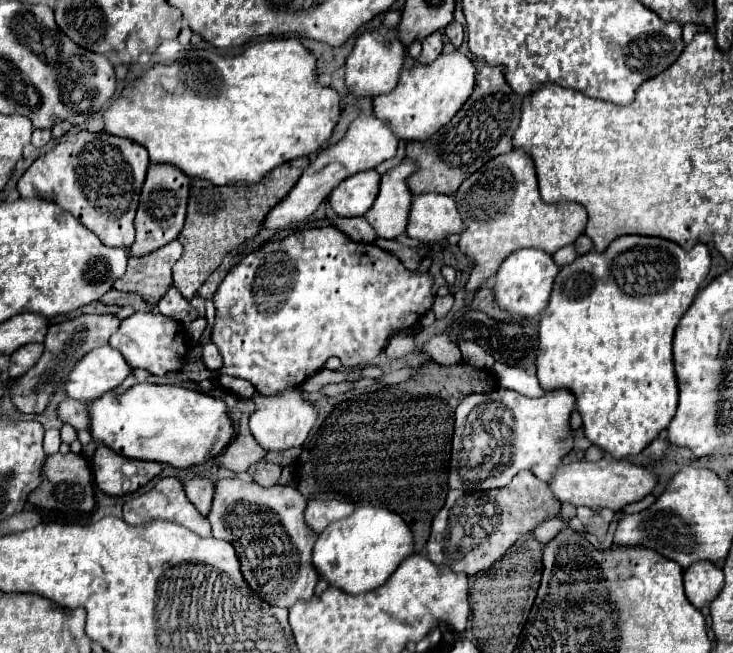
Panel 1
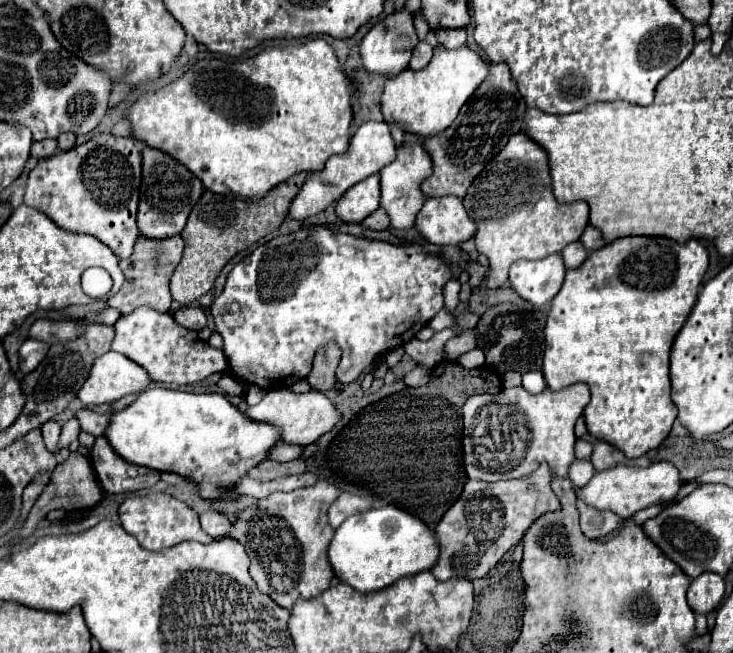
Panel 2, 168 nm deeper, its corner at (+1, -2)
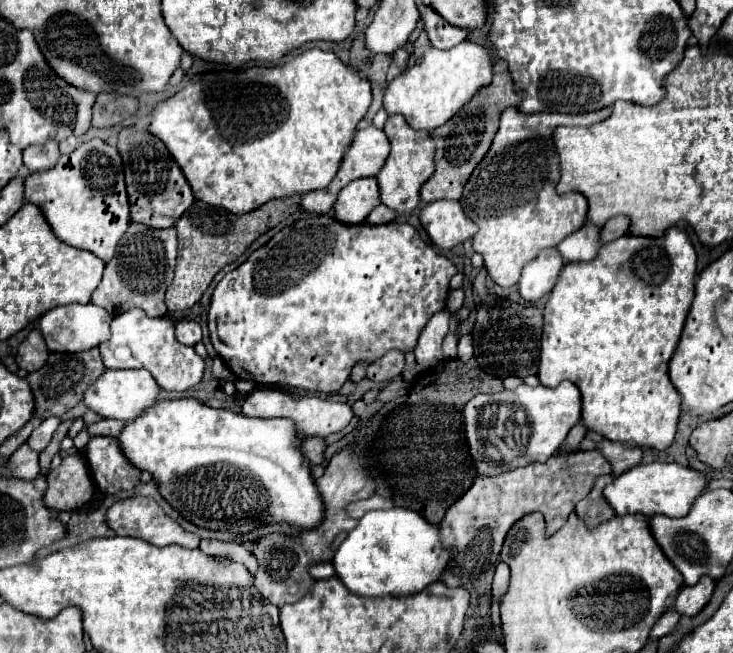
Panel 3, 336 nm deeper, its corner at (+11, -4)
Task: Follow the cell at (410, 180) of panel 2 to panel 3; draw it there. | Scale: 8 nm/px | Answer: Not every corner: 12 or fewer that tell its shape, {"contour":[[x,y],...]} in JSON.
{"contour":[[400,115],[388,117],[390,151],[376,175],[380,201],[398,215],[420,203],[434,143]]}

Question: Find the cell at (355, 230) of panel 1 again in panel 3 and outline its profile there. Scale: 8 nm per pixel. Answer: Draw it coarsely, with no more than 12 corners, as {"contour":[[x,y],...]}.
{"contour":[[384,205],[374,207],[366,223],[382,225],[396,219],[396,213]]}

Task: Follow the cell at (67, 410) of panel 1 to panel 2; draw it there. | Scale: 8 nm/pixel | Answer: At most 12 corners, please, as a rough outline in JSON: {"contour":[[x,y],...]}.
{"contour":[[80,409],[76,419],[82,431],[100,437],[110,425],[110,415]]}

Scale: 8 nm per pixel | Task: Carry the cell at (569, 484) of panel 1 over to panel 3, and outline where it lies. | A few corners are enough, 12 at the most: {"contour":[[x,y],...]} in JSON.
{"contour":[[640,463],[604,487],[616,515],[684,517],[706,477]]}

